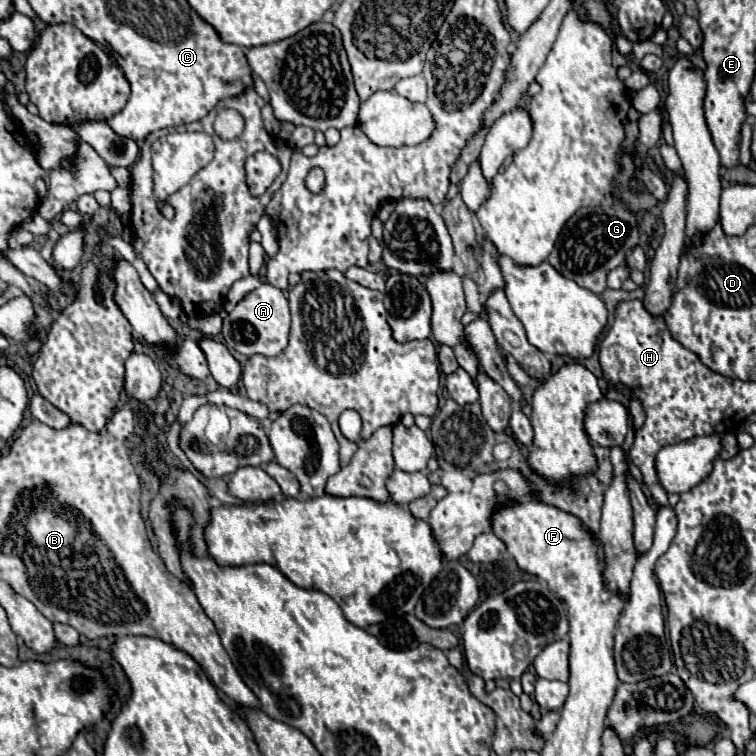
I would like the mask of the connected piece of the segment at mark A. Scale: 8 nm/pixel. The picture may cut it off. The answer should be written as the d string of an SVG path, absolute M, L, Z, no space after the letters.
M263 282L259 288L245 294L245 298L239 300L237 306L227 314L227 318L223 320L221 334L227 348L235 348L239 354L277 356L287 346L289 324L291 324L291 314L285 294L279 288L271 286L269 282Z

